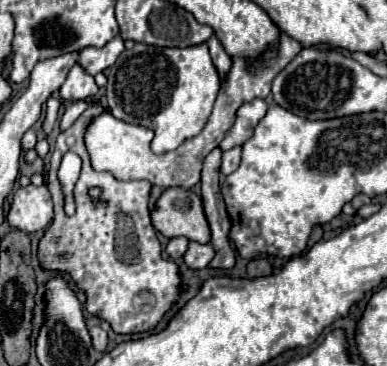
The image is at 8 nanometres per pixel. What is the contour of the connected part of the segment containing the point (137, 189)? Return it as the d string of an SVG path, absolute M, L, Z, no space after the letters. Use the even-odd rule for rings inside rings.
M95 105L91 109L87 109L67 131L59 133L55 149L51 153L51 163L49 163L49 193L53 197L55 203L55 217L51 221L51 225L45 229L43 237L39 239L39 263L45 271L53 271L57 275L63 277L71 277L75 281L75 285L79 287L79 291L85 293L85 309L89 315L99 317L103 321L107 321L111 325L111 329L119 335L133 335L133 333L145 333L155 329L161 319L165 317L165 313L179 301L181 297L181 275L179 275L179 265L173 259L165 259L163 257L163 249L161 243L157 239L157 233L151 225L149 219L149 191L151 191L151 183L149 181L119 181L115 179L111 173L95 173L91 163L89 163L89 153L85 149L83 143L83 133L87 123L99 115L103 111L101 105ZM65 151L75 151L81 159L83 159L83 169L79 175L79 181L75 183L73 189L73 197L75 197L75 205L77 211L73 217L65 217L63 215L63 199L61 199L61 187L57 181L57 169L59 169L59 161L63 157ZM89 187L101 187L103 189L103 201L99 205L89 203L87 197L87 189Z

